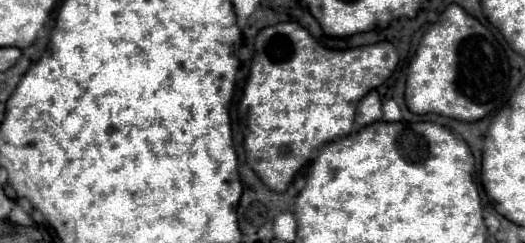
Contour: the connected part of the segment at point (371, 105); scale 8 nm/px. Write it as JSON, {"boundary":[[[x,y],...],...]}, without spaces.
{"boundary":[[[369,91],[369,95],[365,95],[365,99],[361,99],[361,103],[357,105],[357,115],[355,115],[355,123],[357,125],[369,125],[375,123],[383,117],[381,113],[381,99],[377,91]]]}

